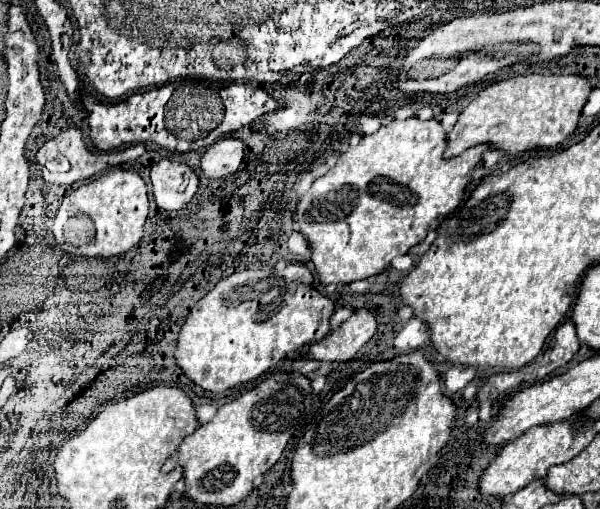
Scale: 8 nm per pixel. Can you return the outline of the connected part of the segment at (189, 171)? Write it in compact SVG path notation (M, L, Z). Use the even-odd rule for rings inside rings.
M159 160L151 166L155 204L163 210L181 210L197 192L199 178L191 166Z

